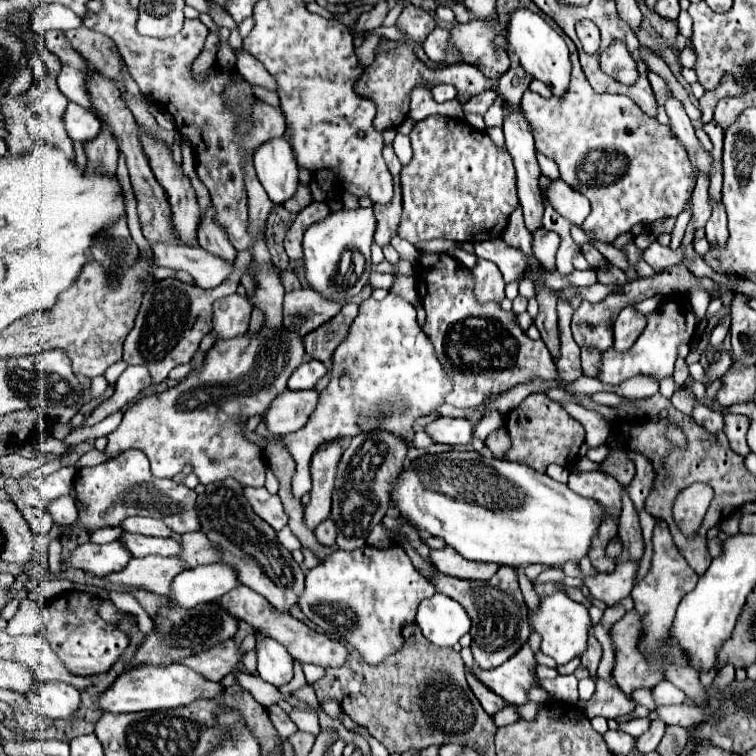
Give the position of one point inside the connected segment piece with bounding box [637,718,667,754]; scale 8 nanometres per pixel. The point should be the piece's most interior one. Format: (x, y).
(650, 740)

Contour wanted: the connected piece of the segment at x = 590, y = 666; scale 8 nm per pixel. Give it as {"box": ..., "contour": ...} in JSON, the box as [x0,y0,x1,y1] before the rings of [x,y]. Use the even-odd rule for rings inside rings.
{"box":[581,636,603,680],"contour":[[[591,636],[591,638],[589,638],[589,648],[587,648],[587,652],[581,656],[581,662],[583,662],[583,666],[589,670],[589,674],[591,674],[593,680],[597,678],[597,666],[599,666],[599,662],[601,662],[601,654],[603,654],[601,644],[597,642],[595,636]]]}

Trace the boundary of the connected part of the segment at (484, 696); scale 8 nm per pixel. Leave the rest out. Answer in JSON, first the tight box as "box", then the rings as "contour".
{"box":[467,672,505,716],"contour":[[[467,672],[467,682],[469,682],[473,694],[477,696],[477,700],[481,702],[483,710],[485,710],[489,716],[495,716],[501,708],[505,708],[505,700],[501,700],[501,698],[495,696],[493,692],[489,692],[489,688],[485,688],[485,686],[483,686],[479,680],[475,680],[475,676],[469,674],[469,672]]]}

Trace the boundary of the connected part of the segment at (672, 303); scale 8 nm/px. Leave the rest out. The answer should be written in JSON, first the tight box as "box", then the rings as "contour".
{"box":[599,294,697,384],"contour":[[[673,294],[663,300],[655,312],[647,314],[647,326],[643,334],[635,340],[635,344],[629,350],[617,352],[603,352],[603,362],[601,362],[601,376],[599,380],[605,384],[621,384],[627,378],[633,378],[637,374],[649,374],[655,380],[663,380],[665,376],[671,376],[674,372],[675,360],[677,360],[677,346],[681,342],[689,342],[691,336],[697,330],[697,316],[689,302],[681,294]]]}

